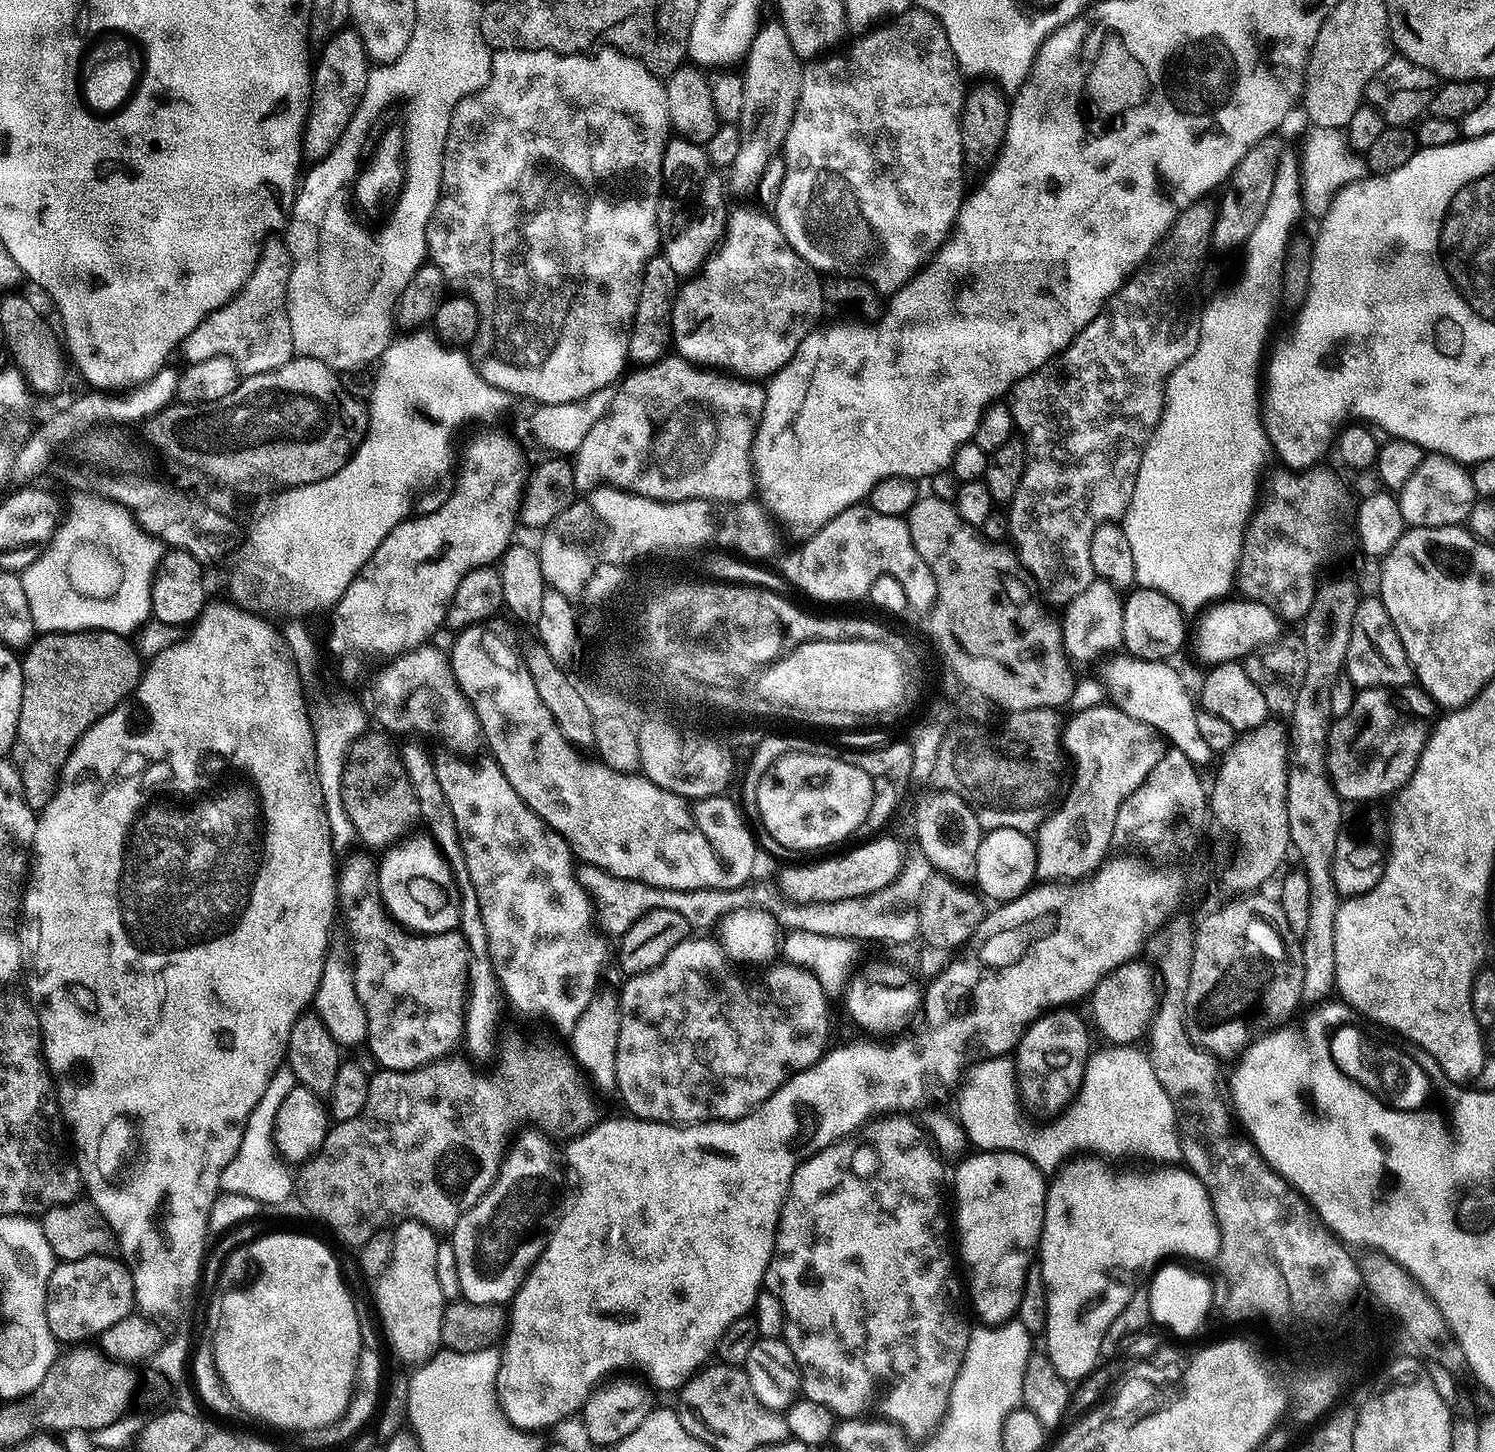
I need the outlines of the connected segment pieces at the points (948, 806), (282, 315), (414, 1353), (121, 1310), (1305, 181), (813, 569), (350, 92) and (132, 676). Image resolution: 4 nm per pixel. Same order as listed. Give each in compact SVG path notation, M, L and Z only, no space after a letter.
M943 790L934 794L924 799L916 810L919 851L937 873L949 876L961 884L967 883L976 875L978 847L984 829L972 807L960 795Z
M280 238L264 241L249 278L236 295L214 310L190 334L182 345L185 361L206 362L206 358L225 356L236 363L244 376L262 374L286 366L294 359L290 318L288 317L288 283L292 273L292 256L287 243Z
M403 1220L393 1229L390 1262L375 1281L376 1310L384 1326L388 1344L412 1366L431 1360L441 1347L446 1301L439 1289L435 1269L437 1246L440 1243L435 1229L417 1220Z
M115 1255L87 1256L57 1263L50 1274L45 1302L46 1320L61 1345L72 1346L99 1338L118 1322L128 1319L137 1307L132 1271Z
M1311 125L1307 130L1298 147L1301 207L1307 215L1322 218L1341 188L1367 175L1367 161L1359 153L1353 152L1347 135L1341 129Z
M867 503L842 510L822 530L799 545L800 565L796 580L808 596L828 604L844 604L847 600L864 600L870 586L879 576L893 576L906 590L909 609L931 609L936 601L936 583L930 566L922 562L922 554L910 538L907 519L890 514L878 514Z
M341 30L319 49L320 61L317 59L312 73L312 101L308 103L308 117L304 119L304 135L302 137L302 156L305 161L318 162L334 150L338 138L350 126L356 113L358 102L366 90L366 82L370 71L370 61L365 54L364 47L354 30Z
M95 630L45 632L37 635L32 643L28 645L23 653L20 665L22 666L22 678L24 679L22 682L22 710L18 714L18 734L10 756L16 765L18 774L22 778L22 790L24 791L26 802L32 809L39 810L46 807L50 802L50 798L56 792L56 785L60 783L60 774L64 771L64 763L68 761L68 755L71 754L74 745L80 741L80 736L86 734L86 730L91 724L98 722L106 714L110 714L110 710L114 710L119 704L125 703L135 693L142 675L142 657L136 651L135 643L128 636L120 636L116 632L97 632Z

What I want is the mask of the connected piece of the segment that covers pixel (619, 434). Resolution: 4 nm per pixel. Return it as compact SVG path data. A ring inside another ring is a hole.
M678 354L665 355L657 364L632 371L619 381L608 411L590 426L586 438L582 438L582 446L574 453L572 469L577 493L587 494L607 486L634 496L663 500L666 504L707 500L731 506L749 499L754 492L752 439L756 437L764 409L765 389L759 383L731 374L705 370Z

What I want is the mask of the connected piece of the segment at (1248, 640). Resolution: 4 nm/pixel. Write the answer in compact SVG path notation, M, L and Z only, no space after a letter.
M1224 598L1211 603L1197 617L1194 630L1196 654L1204 666L1233 663L1244 659L1263 645L1272 644L1282 634L1276 612L1264 603L1247 598Z

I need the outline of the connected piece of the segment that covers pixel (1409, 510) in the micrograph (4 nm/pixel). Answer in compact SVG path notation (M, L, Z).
M1425 455L1422 466L1406 486L1398 490L1398 499L1405 525L1414 528L1430 526L1463 525L1472 514L1472 506L1478 497L1474 490L1471 471L1465 465L1451 460L1448 456Z

